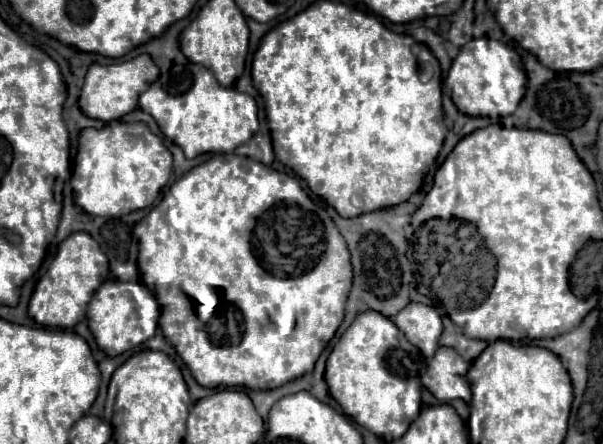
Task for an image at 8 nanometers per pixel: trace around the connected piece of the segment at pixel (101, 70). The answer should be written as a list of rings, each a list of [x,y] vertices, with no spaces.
[[[139,55],[131,61],[123,61],[115,65],[93,63],[85,75],[85,85],[79,97],[79,107],[91,119],[99,119],[99,121],[121,119],[123,115],[131,113],[137,107],[139,93],[149,89],[149,85],[157,81],[157,77],[159,77],[159,69],[151,61],[149,55]]]

